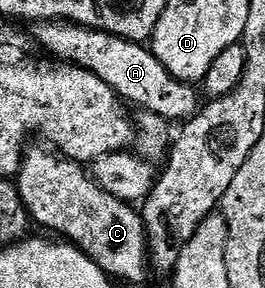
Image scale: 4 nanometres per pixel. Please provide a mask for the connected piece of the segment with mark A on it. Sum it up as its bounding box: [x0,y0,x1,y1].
[30,20,197,122]

